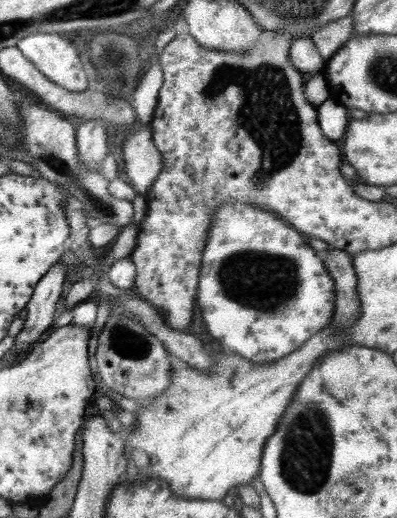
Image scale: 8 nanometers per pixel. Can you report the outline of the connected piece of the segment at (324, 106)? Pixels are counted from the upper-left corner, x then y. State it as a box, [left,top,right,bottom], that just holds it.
[316,97,351,143]

